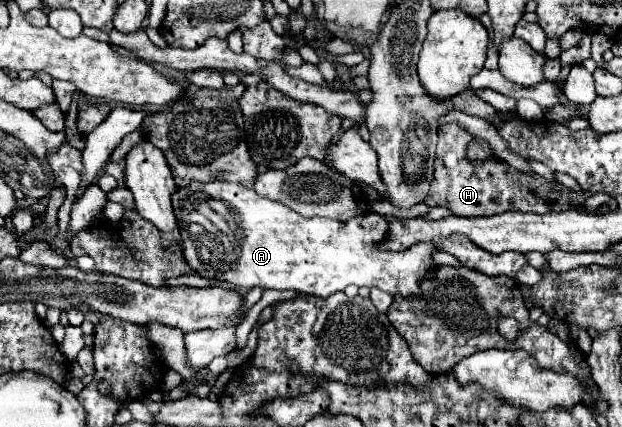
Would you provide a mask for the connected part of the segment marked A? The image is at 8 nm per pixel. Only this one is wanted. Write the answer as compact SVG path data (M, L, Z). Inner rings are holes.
M194 180L194 184L178 188L172 194L172 206L182 234L184 258L190 266L204 278L224 280L242 288L292 288L326 298L354 284L368 288L376 286L392 296L412 296L420 294L418 282L434 268L432 252L436 246L430 242L420 242L400 252L378 250L376 244L384 240L388 222L376 212L348 222L302 218L286 204L262 198L252 188L244 188L242 184L222 180ZM210 200L224 202L226 210L216 214L216 210L210 210L208 206Z

